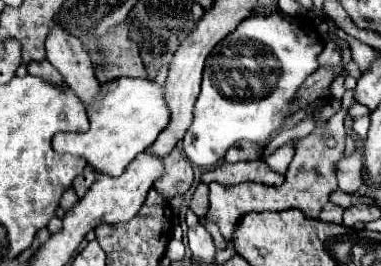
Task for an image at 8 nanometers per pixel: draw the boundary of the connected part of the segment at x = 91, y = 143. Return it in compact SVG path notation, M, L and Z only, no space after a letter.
M117 78L111 82L101 84L99 94L85 104L91 128L87 132L61 132L55 134L53 138L53 148L59 154L77 154L87 160L87 164L97 172L97 174L107 174L107 176L119 176L123 174L125 166L141 152L145 152L159 136L159 132L167 126L169 122L169 110L163 98L163 88L155 84L153 80L143 80L143 78Z

